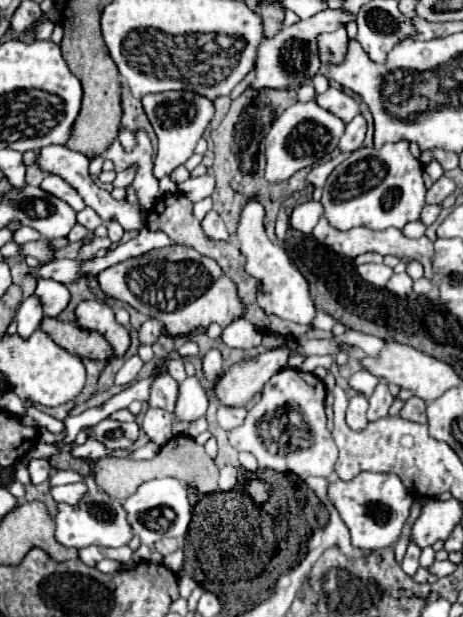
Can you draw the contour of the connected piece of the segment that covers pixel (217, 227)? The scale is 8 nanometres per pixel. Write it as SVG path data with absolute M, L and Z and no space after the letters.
M210 211L204 221L202 221L202 229L210 239L218 239L218 241L230 241L230 233L226 231L226 225L222 223L220 215L216 211Z

